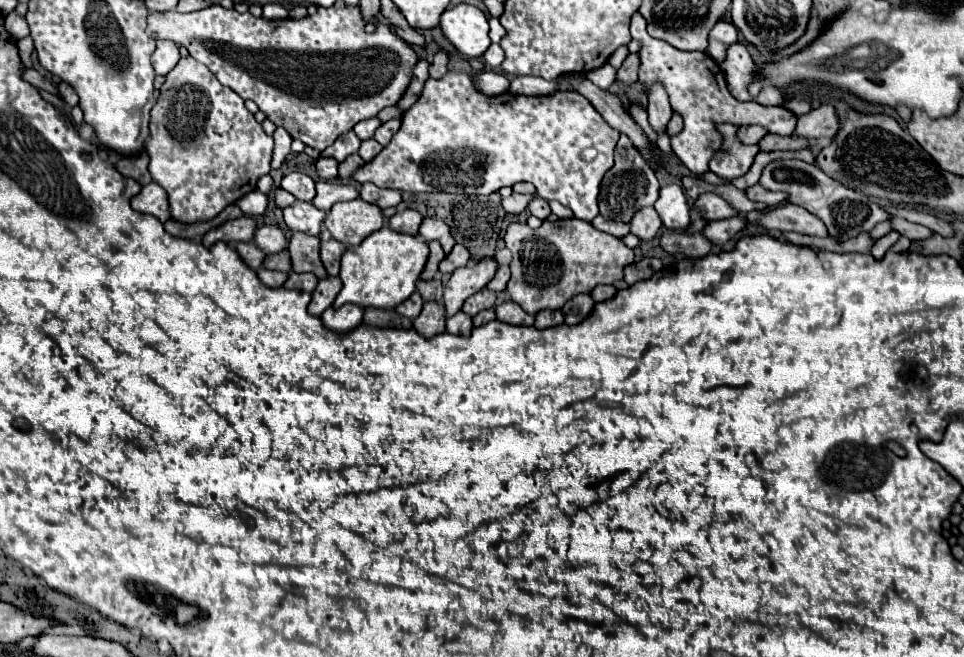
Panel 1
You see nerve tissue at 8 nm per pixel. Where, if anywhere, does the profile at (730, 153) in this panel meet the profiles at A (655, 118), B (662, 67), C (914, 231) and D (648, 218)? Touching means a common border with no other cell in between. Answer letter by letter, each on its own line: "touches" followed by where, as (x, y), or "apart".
A: apart
B: touches (722, 141)
C: apart
D: apart

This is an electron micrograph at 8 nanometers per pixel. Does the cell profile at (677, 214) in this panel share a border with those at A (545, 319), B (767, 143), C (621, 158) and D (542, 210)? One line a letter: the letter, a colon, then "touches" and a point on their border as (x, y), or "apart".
A: apart
B: apart
C: touches (658, 196)
D: apart

